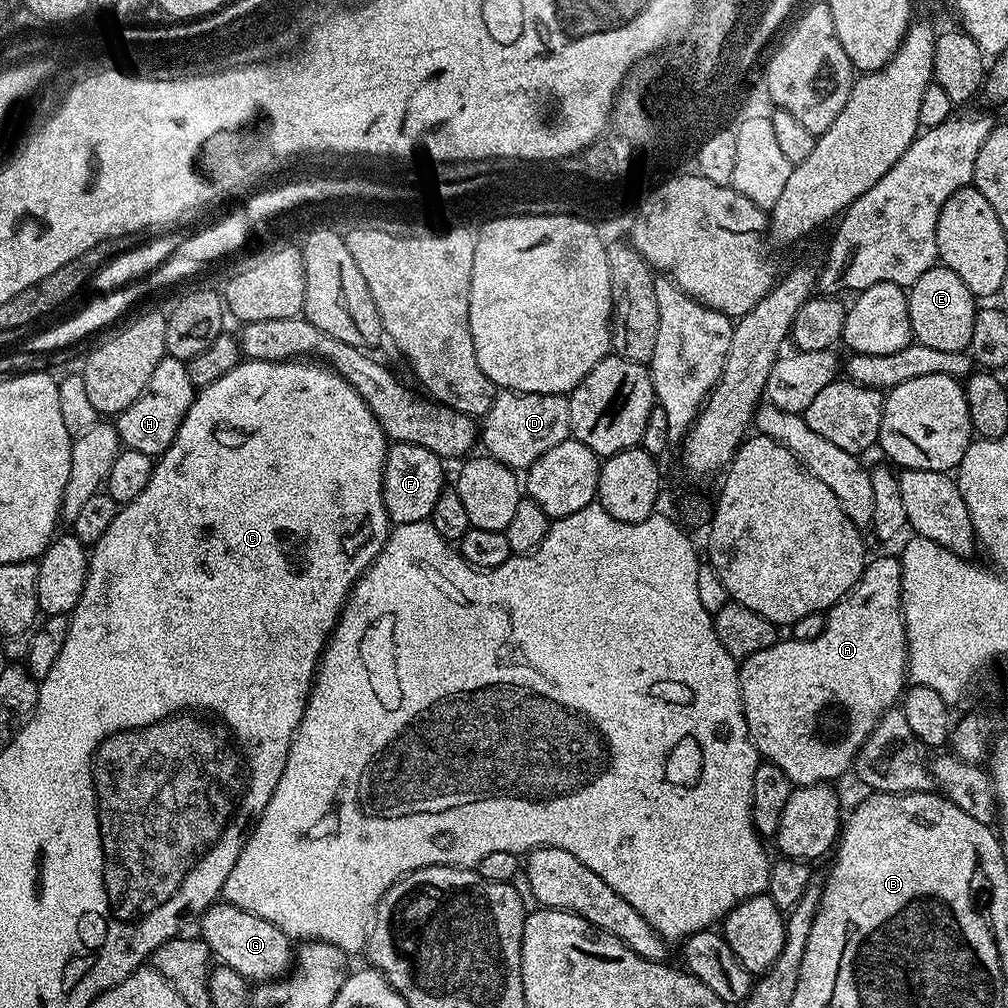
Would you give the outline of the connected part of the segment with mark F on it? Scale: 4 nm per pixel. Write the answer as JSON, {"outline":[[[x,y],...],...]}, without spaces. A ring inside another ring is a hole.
{"outline":[[[397,441],[385,451],[383,502],[393,525],[427,521],[431,517],[434,504],[446,486],[442,464],[441,457],[414,443]]]}

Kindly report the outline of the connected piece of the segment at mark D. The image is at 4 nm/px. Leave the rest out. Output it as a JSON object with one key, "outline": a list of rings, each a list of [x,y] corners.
{"outline":[[[497,391],[490,410],[482,417],[482,448],[487,455],[513,470],[527,470],[550,446],[569,439],[570,406],[564,394]]]}

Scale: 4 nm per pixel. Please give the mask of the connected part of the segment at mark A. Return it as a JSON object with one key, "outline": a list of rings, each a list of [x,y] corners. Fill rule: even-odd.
{"outline":[[[895,555],[892,556],[880,556],[877,560],[869,559],[864,565],[864,573],[858,578],[858,582],[848,593],[835,604],[833,608],[828,609],[824,618],[824,629],[822,634],[818,634],[818,638],[810,638],[809,640],[793,640],[791,638],[780,638],[774,646],[770,646],[766,650],[758,650],[758,654],[750,654],[745,660],[739,661],[738,671],[740,674],[740,697],[742,698],[742,706],[744,707],[744,717],[746,718],[746,726],[748,727],[748,733],[752,739],[752,744],[756,747],[757,753],[767,763],[778,766],[778,770],[783,770],[786,774],[786,778],[790,778],[793,785],[799,786],[802,784],[827,784],[829,782],[836,782],[836,779],[843,774],[844,771],[851,769],[856,762],[856,755],[860,753],[860,747],[863,746],[868,739],[870,739],[873,730],[876,728],[876,723],[883,718],[891,710],[891,708],[897,707],[898,701],[901,699],[902,693],[906,688],[906,673],[908,670],[908,639],[906,638],[906,630],[904,629],[904,609],[900,603],[900,591],[902,590],[902,570],[900,569],[899,559]]]}

